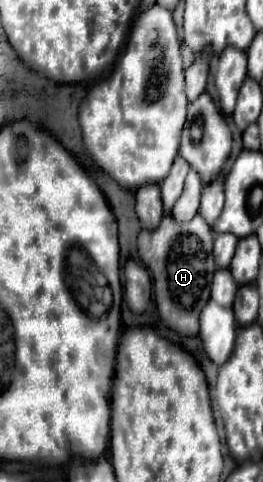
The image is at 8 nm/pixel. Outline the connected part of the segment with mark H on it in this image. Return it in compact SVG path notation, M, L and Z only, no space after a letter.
M164 215L156 233L142 229L138 235L138 257L150 271L158 315L166 327L178 335L198 335L198 317L210 301L210 283L216 271L212 261L212 239L214 235L200 215L184 225L176 223L170 215Z

